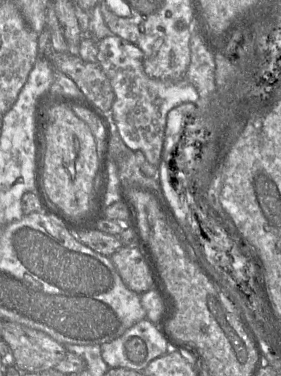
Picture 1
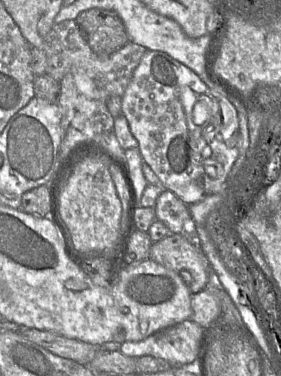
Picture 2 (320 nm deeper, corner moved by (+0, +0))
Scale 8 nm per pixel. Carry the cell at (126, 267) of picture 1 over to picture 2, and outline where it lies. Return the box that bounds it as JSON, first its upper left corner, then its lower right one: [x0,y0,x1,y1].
[149,233,208,294]

